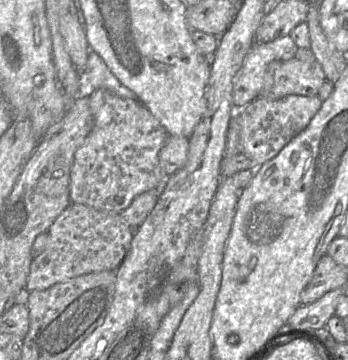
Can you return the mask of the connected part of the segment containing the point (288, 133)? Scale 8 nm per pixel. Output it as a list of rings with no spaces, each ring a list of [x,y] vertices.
[[[288,95],[281,99],[257,97],[233,113],[241,128],[241,152],[256,163],[256,167],[273,159],[294,137],[301,133],[321,109],[323,101],[316,96]]]

